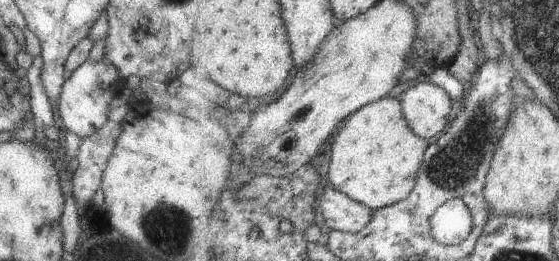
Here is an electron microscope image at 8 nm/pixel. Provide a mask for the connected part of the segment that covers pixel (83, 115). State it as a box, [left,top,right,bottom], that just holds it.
[57,56,122,138]

